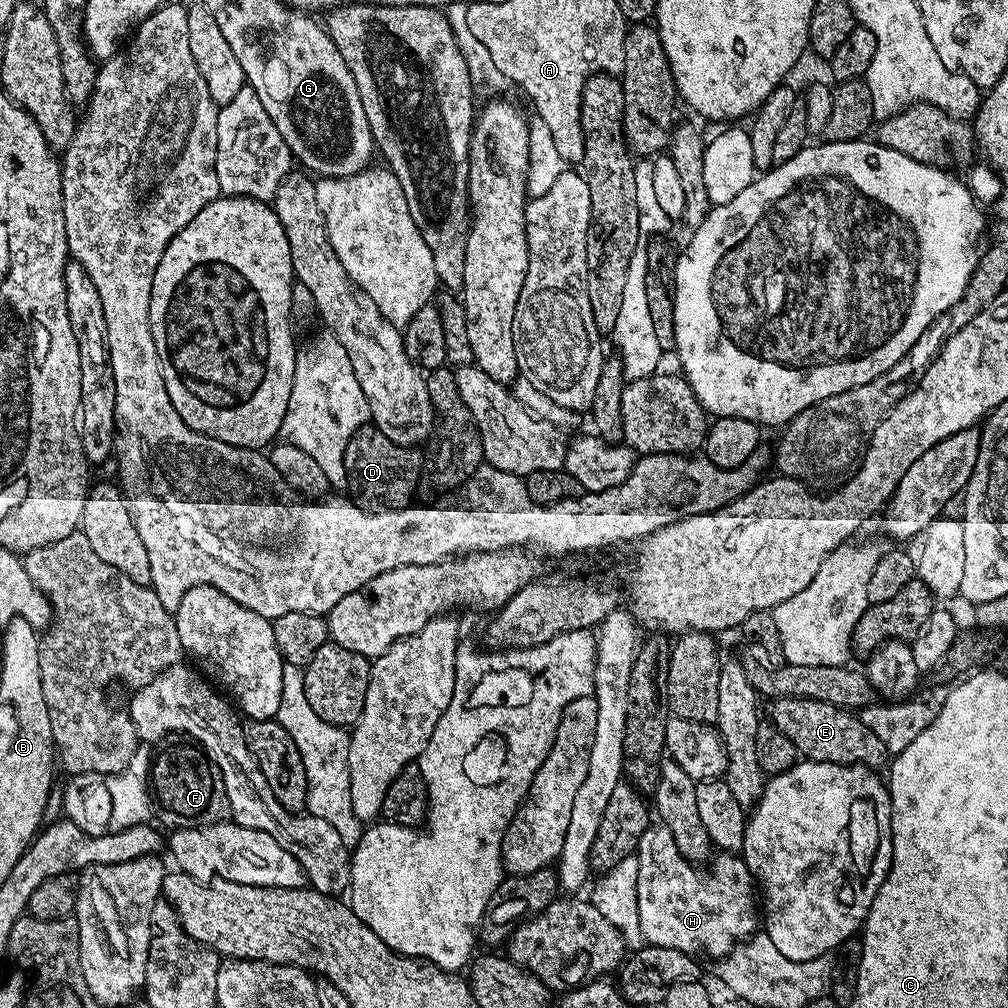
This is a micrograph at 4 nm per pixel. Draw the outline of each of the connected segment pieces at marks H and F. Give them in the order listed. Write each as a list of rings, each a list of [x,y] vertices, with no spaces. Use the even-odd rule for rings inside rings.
[[[662,826],[645,830],[634,861],[638,864],[640,934],[649,945],[691,954],[705,952],[713,958],[721,958],[757,931],[758,892],[752,872],[736,854],[720,854],[715,860],[716,880],[712,876],[704,877],[697,865],[681,854],[670,830]]]
[[[191,739],[173,740],[176,740],[173,744],[161,743],[151,760],[150,789],[155,819],[160,819],[168,830],[225,823],[232,811],[219,766]]]

